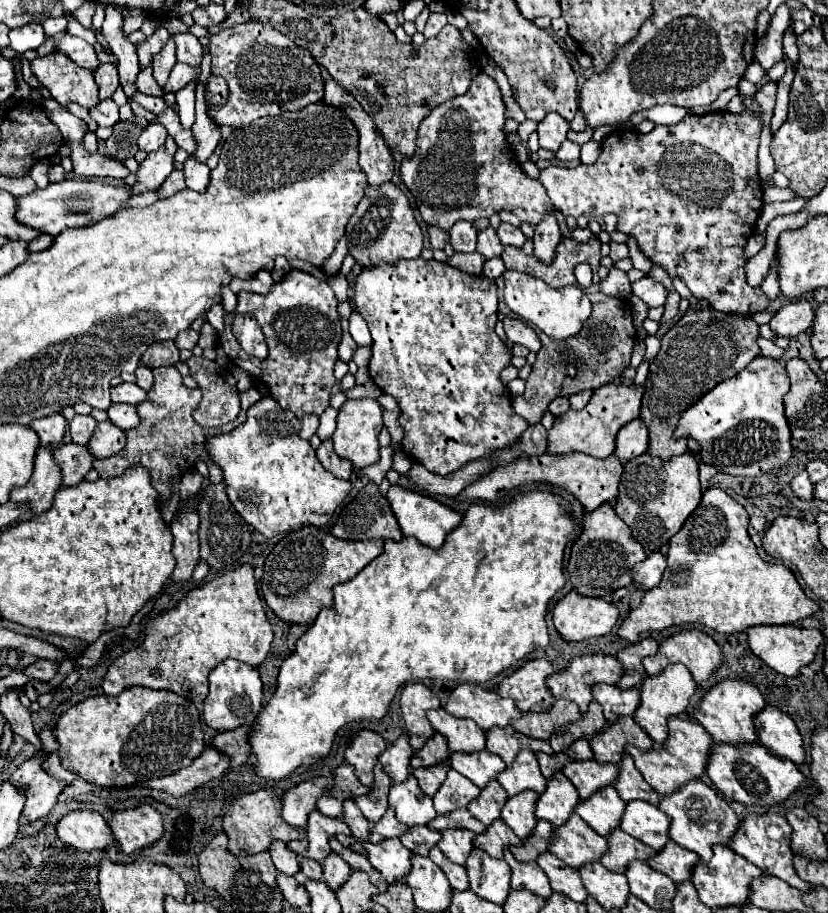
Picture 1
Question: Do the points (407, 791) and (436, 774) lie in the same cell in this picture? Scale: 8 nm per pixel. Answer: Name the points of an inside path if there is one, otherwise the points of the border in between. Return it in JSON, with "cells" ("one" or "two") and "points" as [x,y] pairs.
{"cells":"two","points":[[412,772],[419,782],[421,791],[433,798]]}

